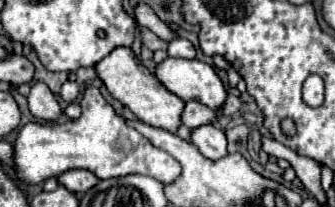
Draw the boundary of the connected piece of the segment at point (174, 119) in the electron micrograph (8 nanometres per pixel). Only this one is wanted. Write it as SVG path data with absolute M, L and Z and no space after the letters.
M115 47L107 57L103 57L95 65L95 71L99 79L105 83L111 97L115 97L127 109L131 109L143 123L167 129L171 133L177 131L177 127L181 125L179 115L183 111L183 101L161 85L161 81L137 59L131 47Z

